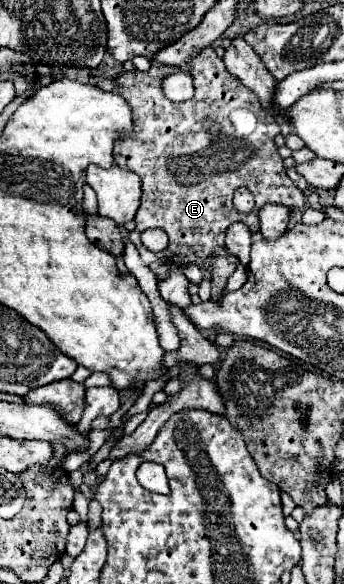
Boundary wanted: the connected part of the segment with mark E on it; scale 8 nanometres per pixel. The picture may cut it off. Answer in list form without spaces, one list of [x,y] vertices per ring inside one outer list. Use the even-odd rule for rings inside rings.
[[[203,48],[191,62],[185,62],[183,66],[173,66],[153,60],[147,72],[137,72],[137,70],[121,72],[119,76],[113,76],[113,82],[117,84],[113,92],[123,96],[133,110],[133,132],[115,142],[113,158],[117,166],[137,172],[143,180],[143,196],[141,196],[141,206],[135,214],[135,224],[137,224],[135,228],[137,232],[145,228],[165,230],[169,236],[169,248],[159,254],[153,254],[147,248],[143,248],[139,234],[131,232],[129,240],[137,246],[147,266],[155,260],[167,260],[177,266],[197,264],[199,268],[203,268],[203,262],[211,260],[211,298],[213,302],[219,302],[225,292],[225,284],[229,276],[237,268],[237,256],[233,256],[225,246],[225,230],[233,222],[243,222],[251,230],[251,234],[259,232],[257,212],[267,202],[283,204],[295,210],[305,208],[305,196],[285,174],[283,158],[279,156],[277,146],[273,142],[273,138],[281,132],[281,128],[275,122],[273,112],[263,108],[259,98],[247,86],[243,86],[233,74],[225,70],[223,60],[215,54],[213,48]],[[173,72],[189,72],[193,76],[195,96],[191,100],[177,104],[165,98],[161,80]],[[241,186],[245,186],[255,196],[255,208],[249,214],[239,212],[231,202],[233,192]]]

